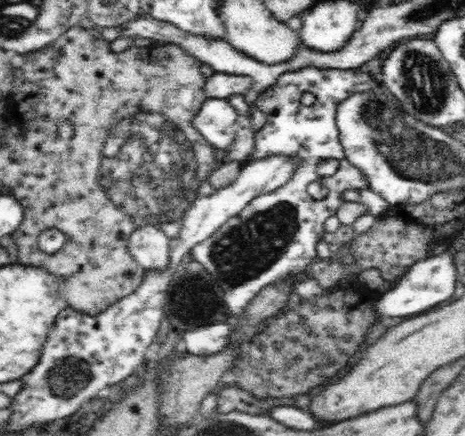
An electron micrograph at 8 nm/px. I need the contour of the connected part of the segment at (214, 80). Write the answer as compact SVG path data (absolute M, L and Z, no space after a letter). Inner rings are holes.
M215 72L205 82L206 98L225 98L234 94L251 95L253 80L250 76Z

